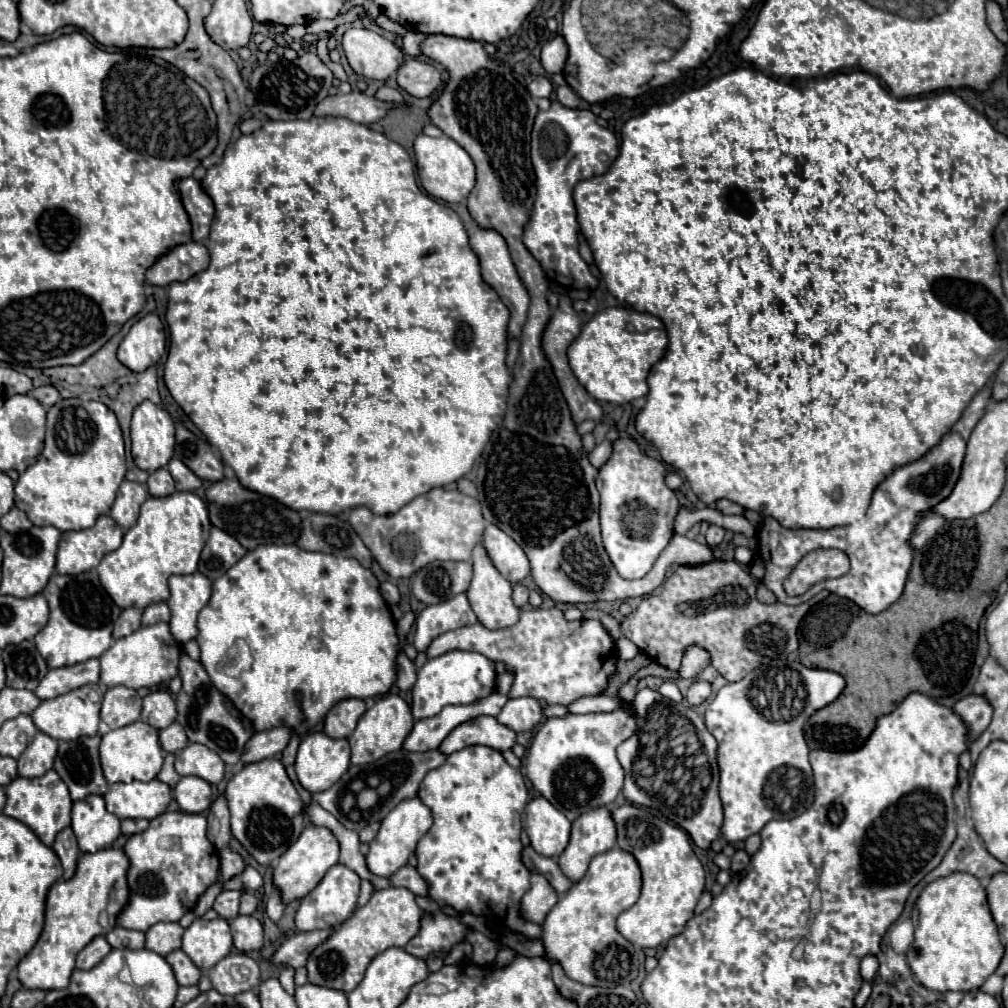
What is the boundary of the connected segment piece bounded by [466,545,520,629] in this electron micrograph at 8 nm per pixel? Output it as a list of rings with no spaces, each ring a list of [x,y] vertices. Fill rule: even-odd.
[[[476,545],[474,553],[472,553],[472,565],[474,565],[474,577],[472,577],[472,583],[470,583],[468,591],[466,591],[466,595],[468,595],[470,607],[476,613],[478,621],[486,629],[506,629],[506,627],[514,625],[518,621],[518,617],[520,617],[520,609],[514,605],[514,601],[510,597],[512,595],[512,585],[492,565],[492,561],[488,559],[482,545]]]

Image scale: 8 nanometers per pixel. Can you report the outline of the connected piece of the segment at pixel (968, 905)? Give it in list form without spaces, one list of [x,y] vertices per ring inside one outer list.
[[[952,873],[948,877],[936,879],[924,887],[924,891],[918,897],[916,909],[919,919],[914,924],[914,945],[906,953],[908,965],[916,979],[926,985],[926,989],[932,991],[974,991],[978,989],[1000,965],[1000,959],[1004,955],[1004,945],[998,935],[998,927],[992,919],[986,891],[980,885],[980,881],[970,873]]]

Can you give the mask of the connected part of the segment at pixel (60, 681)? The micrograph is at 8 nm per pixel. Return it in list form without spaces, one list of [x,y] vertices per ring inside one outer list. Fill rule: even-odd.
[[[90,659],[78,665],[70,665],[70,667],[50,669],[34,693],[38,699],[44,701],[44,699],[58,697],[62,693],[68,693],[72,689],[90,685],[90,683],[100,683],[98,659]]]

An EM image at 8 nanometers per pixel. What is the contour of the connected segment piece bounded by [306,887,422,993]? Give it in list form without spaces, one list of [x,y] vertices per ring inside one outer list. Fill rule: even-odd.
[[[402,887],[374,891],[364,907],[358,907],[348,921],[342,923],[322,945],[318,945],[306,963],[308,983],[350,993],[360,981],[368,963],[388,947],[404,947],[420,927],[422,909],[414,901],[414,893]]]

